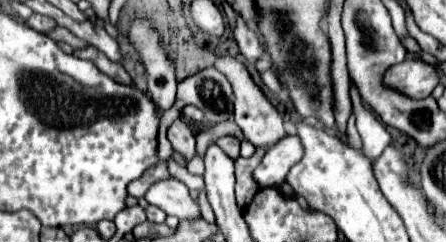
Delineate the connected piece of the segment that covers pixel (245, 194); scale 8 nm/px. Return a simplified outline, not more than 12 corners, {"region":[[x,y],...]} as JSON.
{"region":[[257,146],[255,154],[241,158],[237,170],[237,206],[245,208],[259,192],[253,170],[263,160],[267,148]]}

